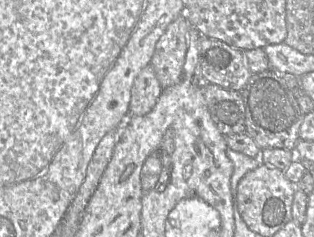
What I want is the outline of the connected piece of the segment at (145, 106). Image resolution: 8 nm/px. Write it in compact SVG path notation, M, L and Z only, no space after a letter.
M151 64L140 71L131 89L130 116L148 114L156 105L162 93L162 86Z

